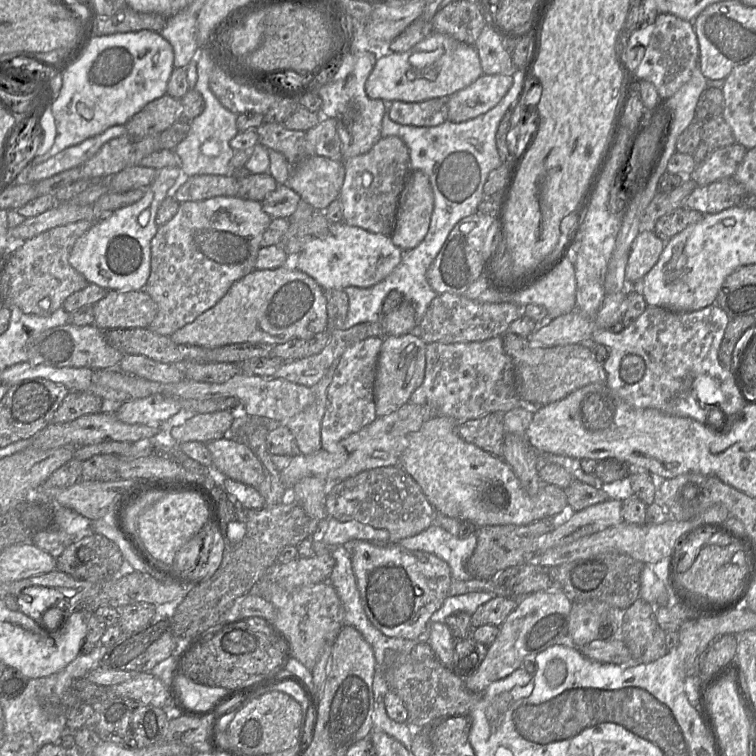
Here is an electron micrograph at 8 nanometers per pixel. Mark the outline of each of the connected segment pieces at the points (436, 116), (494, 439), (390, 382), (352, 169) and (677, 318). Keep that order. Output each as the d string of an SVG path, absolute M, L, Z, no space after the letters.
M450 96L422 102L392 101L389 117L395 123L417 127L435 127L447 121Z
M492 412L483 417L459 422L458 435L466 442L502 458L505 429L504 413Z
M417 333L384 336L383 338L373 387L377 417L388 415L409 402L412 393L423 382L426 363L426 343Z
M397 136L379 139L366 153L344 160L345 178L338 199L344 222L371 233L390 236L395 228L400 195L411 172L409 150Z
M717 304L685 313L648 306L634 323L619 333L596 329L592 334L594 342L606 346L609 352L603 363L606 385L635 408L654 408L703 424L713 420L712 415L739 415L747 402L742 397L737 374L725 369L718 359L729 321Z

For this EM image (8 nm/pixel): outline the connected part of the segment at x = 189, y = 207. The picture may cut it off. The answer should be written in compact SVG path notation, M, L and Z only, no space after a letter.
M216 196L201 201L180 203L177 213L157 228L150 243L150 274L144 290L156 303L157 314L148 328L160 335L170 336L213 307L235 281L255 269L262 236L271 220L272 218L262 209L261 202L237 196Z

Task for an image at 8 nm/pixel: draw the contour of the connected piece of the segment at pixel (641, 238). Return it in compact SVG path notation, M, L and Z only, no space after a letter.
M654 231L639 233L632 245L625 270L628 287L631 283L643 280L657 263L665 244Z

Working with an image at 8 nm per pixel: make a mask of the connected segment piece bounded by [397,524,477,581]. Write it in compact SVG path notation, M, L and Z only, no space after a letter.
M432 524L417 535L401 539L397 545L408 550L425 551L436 555L448 564L452 580L473 579L466 570L466 562L476 548L476 533L459 538Z

